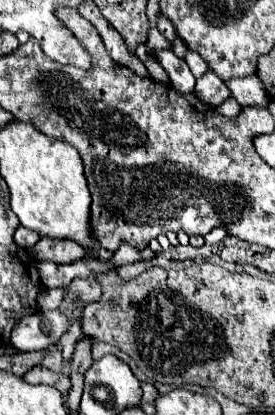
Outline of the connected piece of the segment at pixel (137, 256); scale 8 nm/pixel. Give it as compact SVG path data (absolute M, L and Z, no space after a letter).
M122 244L122 248L118 248L118 252L114 254L110 266L112 268L118 268L120 264L128 264L128 262L140 262L144 260L144 254L142 250L136 250L136 248L130 248L128 244Z

